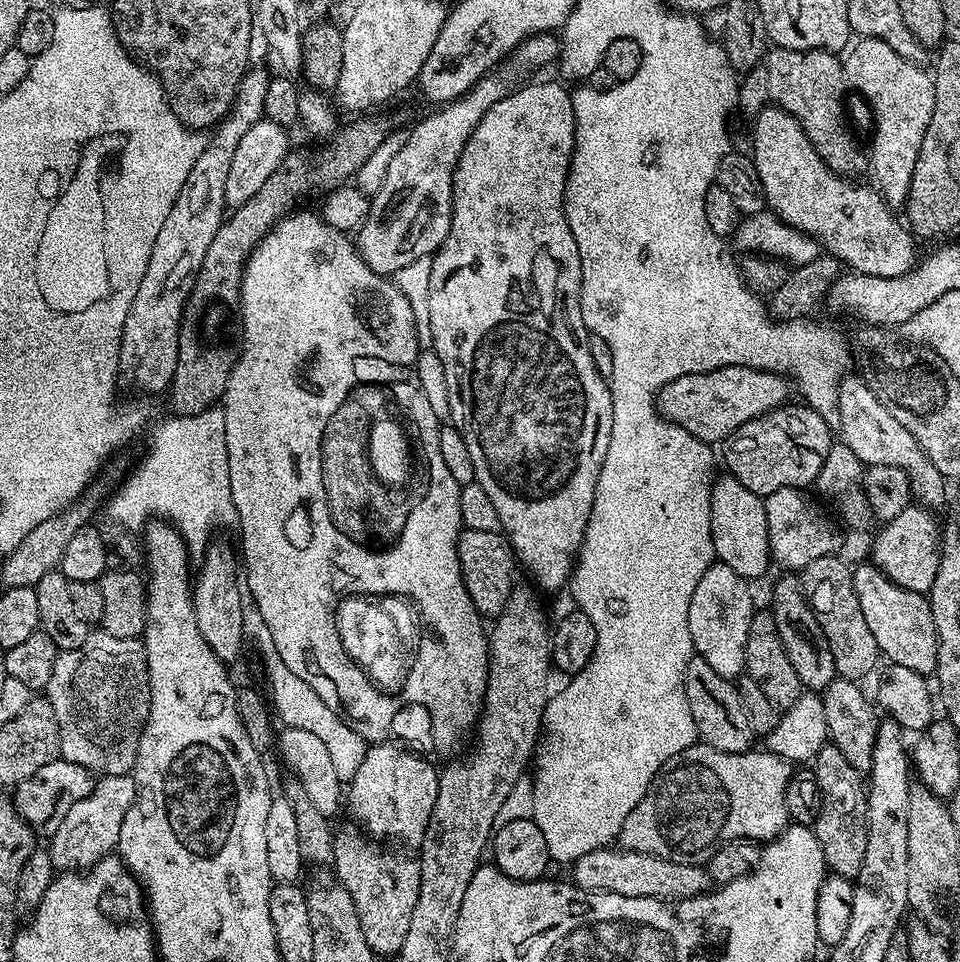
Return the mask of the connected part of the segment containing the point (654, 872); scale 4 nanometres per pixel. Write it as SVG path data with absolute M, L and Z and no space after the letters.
M616 846L599 848L590 854L582 854L571 865L571 879L576 887L588 892L613 892L626 898L654 898L675 902L689 900L692 896L703 896L713 887L707 867L695 864L675 864L650 854L629 852Z

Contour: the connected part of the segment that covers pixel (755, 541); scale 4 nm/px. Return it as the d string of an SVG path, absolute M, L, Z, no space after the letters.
M730 474L717 479L712 485L712 537L714 538L714 550L716 560L721 564L730 566L745 580L755 581L755 576L760 576L770 565L770 542L768 541L768 523L766 522L766 510L762 497L746 490L742 482L738 482Z

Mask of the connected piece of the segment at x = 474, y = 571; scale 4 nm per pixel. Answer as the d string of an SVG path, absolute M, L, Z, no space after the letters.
M464 530L456 542L456 553L460 563L460 576L464 579L464 585L476 611L484 618L502 615L508 608L508 601L511 600L514 591L512 571L518 568L518 560L511 544L500 532Z

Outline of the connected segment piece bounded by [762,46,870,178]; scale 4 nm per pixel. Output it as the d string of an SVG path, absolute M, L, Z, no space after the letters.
M769 47L762 67L766 70L770 85L770 101L781 108L802 126L806 138L818 150L826 166L837 176L856 178L870 168L870 160L856 145L848 124L844 121L844 88L846 77L844 61L835 52L818 50L790 50L789 48Z

